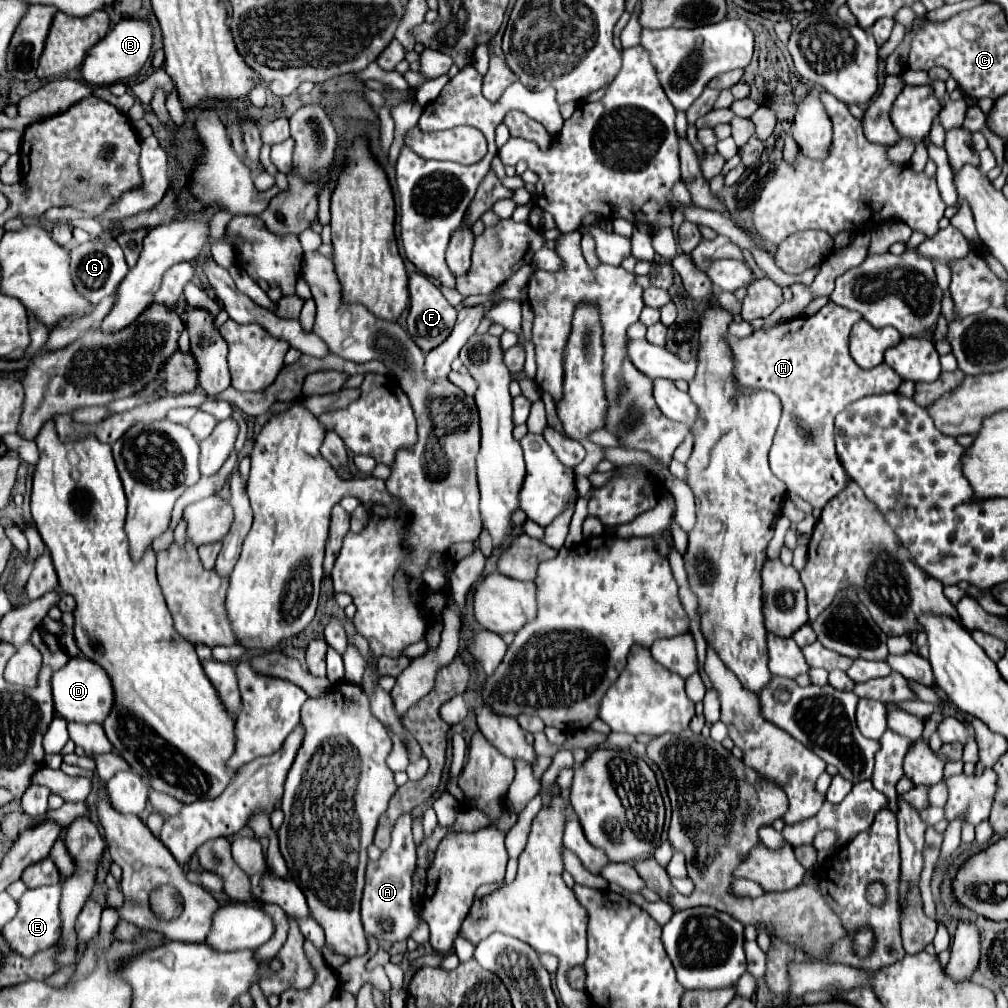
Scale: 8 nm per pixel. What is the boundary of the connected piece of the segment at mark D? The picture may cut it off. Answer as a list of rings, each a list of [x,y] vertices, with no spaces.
[[[71,658],[63,668],[55,670],[51,676],[51,692],[55,710],[69,722],[103,722],[113,706],[113,688],[109,684],[109,676],[105,676],[105,670],[99,668],[99,664],[93,664],[87,658]]]

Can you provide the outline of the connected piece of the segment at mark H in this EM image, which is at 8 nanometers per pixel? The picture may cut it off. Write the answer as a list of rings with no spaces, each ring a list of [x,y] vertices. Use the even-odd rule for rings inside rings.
[[[829,302],[813,316],[757,330],[747,338],[725,334],[725,342],[733,354],[733,382],[741,392],[769,390],[781,400],[781,424],[769,452],[773,474],[787,484],[789,494],[803,498],[813,508],[823,508],[851,482],[835,452],[833,420],[837,412],[863,396],[895,392],[903,382],[887,364],[863,370],[853,362],[847,346],[849,330],[857,320],[861,320],[859,312]]]

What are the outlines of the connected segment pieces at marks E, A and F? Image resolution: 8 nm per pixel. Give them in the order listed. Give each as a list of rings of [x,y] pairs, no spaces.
[[[61,882],[59,884],[51,884],[51,886],[41,886],[41,888],[27,890],[19,898],[19,912],[17,912],[17,916],[1,930],[1,934],[23,956],[33,956],[35,952],[57,944],[57,940],[61,936],[59,902],[61,902]]]
[[[401,816],[393,828],[393,842],[381,854],[377,862],[367,864],[365,874],[365,892],[361,902],[361,922],[367,936],[375,936],[377,940],[399,942],[407,940],[409,934],[417,928],[417,916],[413,912],[411,890],[413,890],[413,874],[417,870],[417,850],[411,838],[411,816]]]
[[[411,272],[409,274],[409,294],[411,294],[411,304],[409,304],[409,316],[407,316],[407,330],[413,338],[413,342],[423,350],[429,352],[431,348],[439,346],[449,332],[455,326],[457,312],[455,308],[445,300],[441,290],[421,272]]]

